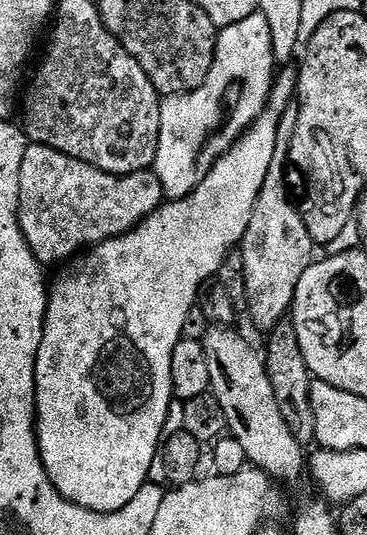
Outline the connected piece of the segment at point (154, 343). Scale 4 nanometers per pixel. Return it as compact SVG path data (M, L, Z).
M284 68L277 73L272 83L272 94L268 98L266 108L252 121L247 132L239 138L228 153L212 165L211 172L198 184L198 188L190 196L179 200L165 201L155 212L139 226L134 227L128 234L117 238L111 238L93 246L87 252L81 253L75 260L69 261L63 267L64 270L56 278L56 283L51 283L48 292L48 307L46 308L46 320L44 321L44 335L42 344L38 348L36 357L36 441L40 443L40 459L42 460L48 479L54 484L56 491L67 502L73 502L94 512L109 514L118 512L130 504L138 496L138 492L149 481L148 473L156 454L162 449L162 439L165 437L164 425L168 422L168 409L174 405L174 397L171 382L171 357L174 354L175 345L185 337L184 329L188 326L188 317L197 305L199 288L204 281L219 275L222 264L243 243L244 233L248 230L250 220L254 216L256 201L262 188L266 184L268 173L277 165L276 142L282 137L280 121L288 110L288 105L293 105L298 94L298 74L295 69Z

